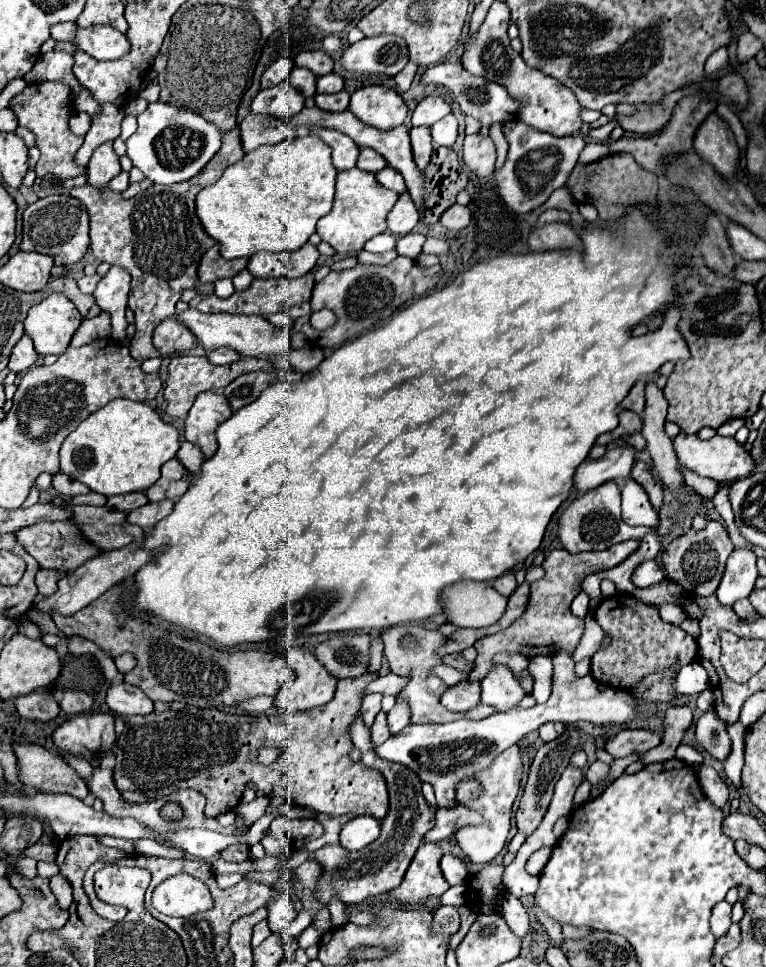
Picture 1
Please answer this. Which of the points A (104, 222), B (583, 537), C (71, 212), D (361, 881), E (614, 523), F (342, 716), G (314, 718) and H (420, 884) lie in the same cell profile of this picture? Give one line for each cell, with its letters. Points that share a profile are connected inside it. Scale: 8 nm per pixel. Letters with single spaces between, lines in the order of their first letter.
A
B E
C
D
F G
H

